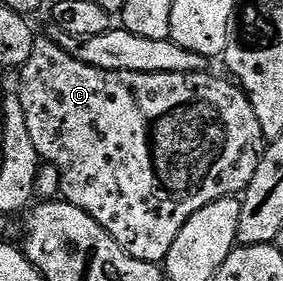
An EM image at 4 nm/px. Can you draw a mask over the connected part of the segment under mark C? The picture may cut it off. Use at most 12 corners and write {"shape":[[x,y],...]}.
{"shape":[[38,37],[16,94],[64,201],[164,263],[240,195],[240,85]]}

